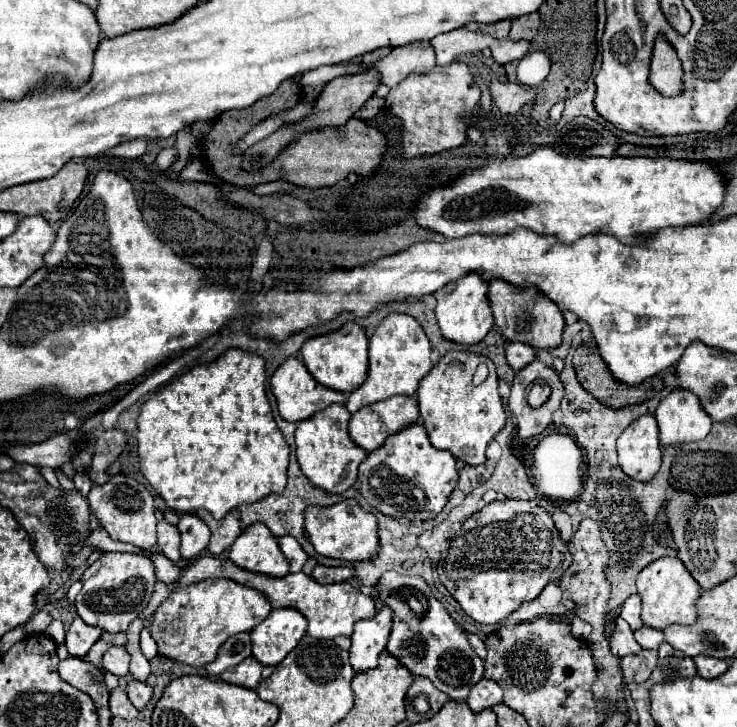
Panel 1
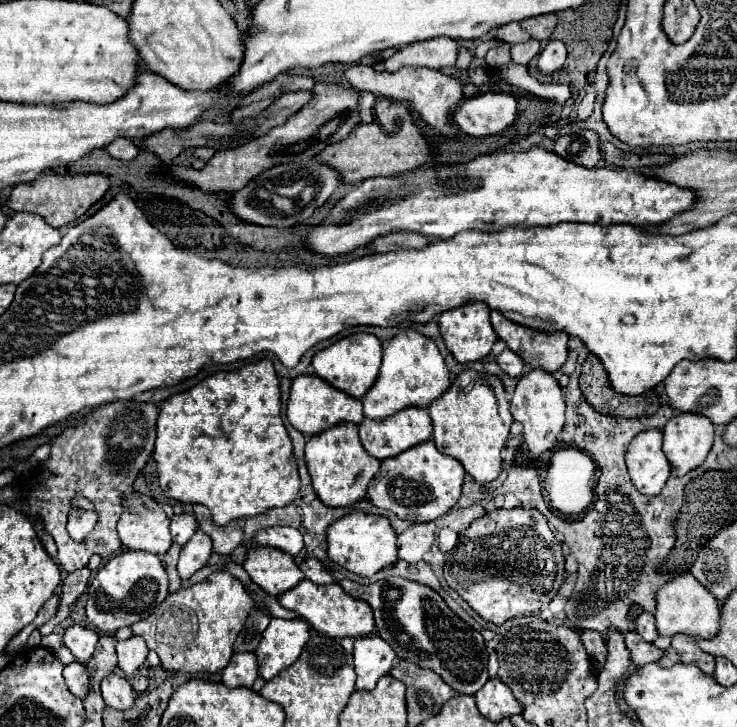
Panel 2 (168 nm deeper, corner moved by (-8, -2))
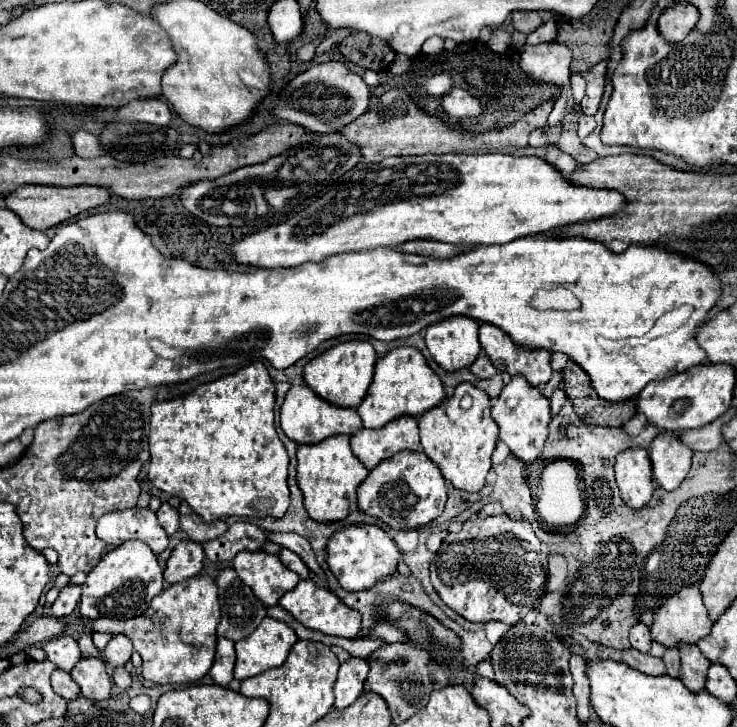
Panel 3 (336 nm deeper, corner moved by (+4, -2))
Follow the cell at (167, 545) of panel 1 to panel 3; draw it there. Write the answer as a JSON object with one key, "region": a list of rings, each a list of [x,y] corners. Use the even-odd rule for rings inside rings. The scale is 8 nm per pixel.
{"region":[[[164,502],[164,504],[158,508],[156,516],[158,516],[158,522],[162,524],[162,528],[166,530],[168,536],[172,536],[174,532],[180,530],[180,526],[178,526],[178,510],[172,508],[168,502]]]}

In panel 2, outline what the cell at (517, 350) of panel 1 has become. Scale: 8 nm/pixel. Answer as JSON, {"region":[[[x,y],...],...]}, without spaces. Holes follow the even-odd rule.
{"region":[[[506,348],[506,350],[496,358],[496,362],[500,364],[500,368],[502,368],[508,376],[522,376],[524,362],[520,360],[520,356],[518,356],[516,352],[512,352],[512,350]]]}

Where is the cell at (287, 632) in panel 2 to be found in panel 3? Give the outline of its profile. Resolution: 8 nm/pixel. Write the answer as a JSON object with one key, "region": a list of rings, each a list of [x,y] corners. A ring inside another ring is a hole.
{"region":[[[266,616],[250,636],[236,642],[234,678],[246,680],[282,666],[296,640],[298,636],[288,624]]]}

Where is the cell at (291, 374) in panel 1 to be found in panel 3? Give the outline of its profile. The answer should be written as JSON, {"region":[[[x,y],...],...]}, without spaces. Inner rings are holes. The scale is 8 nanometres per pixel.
{"region":[[[300,384],[300,386],[292,386],[286,394],[286,400],[280,408],[280,426],[284,434],[296,444],[318,444],[328,436],[358,432],[362,428],[362,420],[354,408],[348,410],[348,408],[328,404],[320,396],[312,394],[306,384]]]}

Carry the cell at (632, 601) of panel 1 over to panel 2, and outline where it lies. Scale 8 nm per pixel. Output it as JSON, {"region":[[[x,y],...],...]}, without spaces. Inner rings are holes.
{"region":[[[642,612],[636,618],[636,632],[646,640],[646,642],[654,642],[658,632],[656,632],[656,624],[654,624],[654,616],[650,612]]]}

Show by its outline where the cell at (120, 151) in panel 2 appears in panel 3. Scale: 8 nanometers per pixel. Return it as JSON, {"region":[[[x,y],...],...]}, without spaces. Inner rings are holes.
{"region":[[[78,130],[74,136],[72,136],[72,150],[76,156],[80,158],[92,158],[92,156],[102,156],[106,154],[100,144],[98,144],[98,138],[90,132],[84,132],[84,130]]]}

